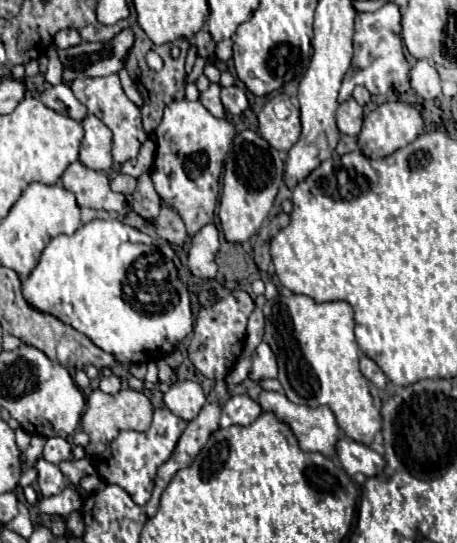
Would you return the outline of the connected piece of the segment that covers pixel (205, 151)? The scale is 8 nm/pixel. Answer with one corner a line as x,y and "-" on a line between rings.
174,100
166,106
164,118
156,128
156,160
152,164
152,182
160,198
168,198
186,224
190,236
212,222
220,194
220,174
224,156
232,146
234,126
228,120
214,118
196,100

